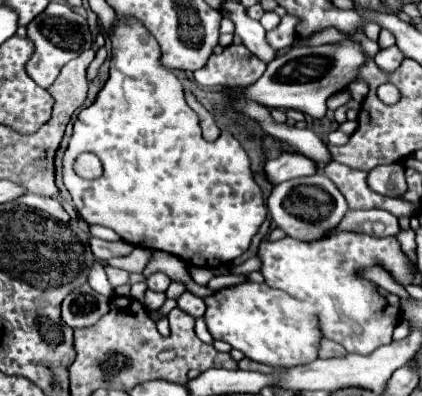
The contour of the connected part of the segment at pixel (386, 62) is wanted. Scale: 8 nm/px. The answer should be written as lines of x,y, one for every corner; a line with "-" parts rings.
394,45
394,47
390,47
390,49
384,49
384,51
378,51
376,55
374,55
374,63
378,65
378,67
382,67
382,71
384,73
392,73
400,63
404,61
404,53

